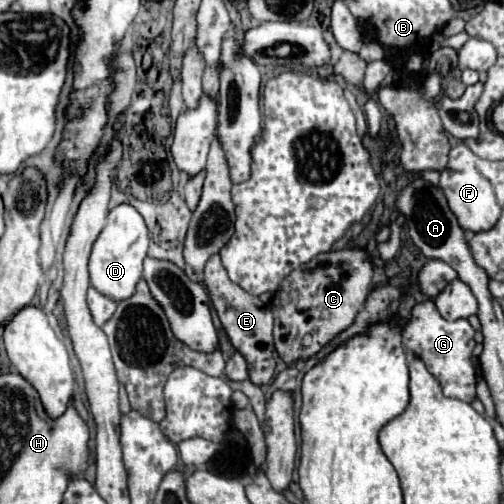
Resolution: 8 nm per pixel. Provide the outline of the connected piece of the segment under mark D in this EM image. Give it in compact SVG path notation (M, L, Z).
M120 204L114 210L110 210L104 230L100 232L98 240L92 246L90 254L90 282L92 286L112 298L114 302L122 302L130 298L136 292L136 284L142 278L142 262L148 254L148 230L142 220L142 216L136 212L136 208L128 204Z

